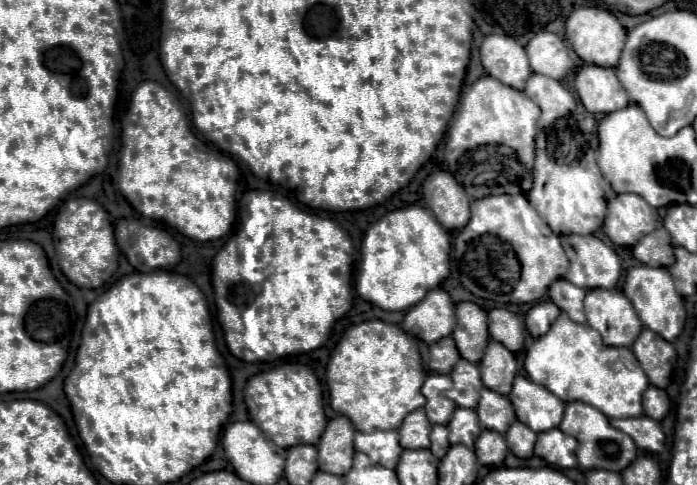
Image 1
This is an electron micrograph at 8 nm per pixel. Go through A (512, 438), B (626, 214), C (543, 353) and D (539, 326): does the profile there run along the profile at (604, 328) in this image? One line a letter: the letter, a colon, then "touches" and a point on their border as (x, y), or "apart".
A: apart
B: apart
C: touches (602, 338)
D: apart

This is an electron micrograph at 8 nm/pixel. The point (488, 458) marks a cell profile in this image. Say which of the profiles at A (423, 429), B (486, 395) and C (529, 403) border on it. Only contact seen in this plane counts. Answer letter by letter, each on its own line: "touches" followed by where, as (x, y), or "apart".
A: apart
B: touches (494, 430)
C: apart

